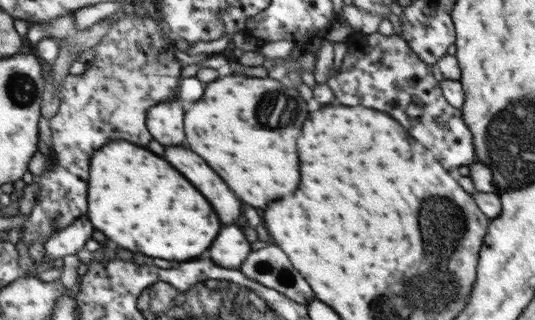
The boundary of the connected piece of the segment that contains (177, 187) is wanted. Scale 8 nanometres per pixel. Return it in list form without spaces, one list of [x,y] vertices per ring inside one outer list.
[[[110,142],[92,156],[88,220],[118,248],[162,260],[200,256],[218,234],[218,218],[202,194],[166,160],[128,142]]]

